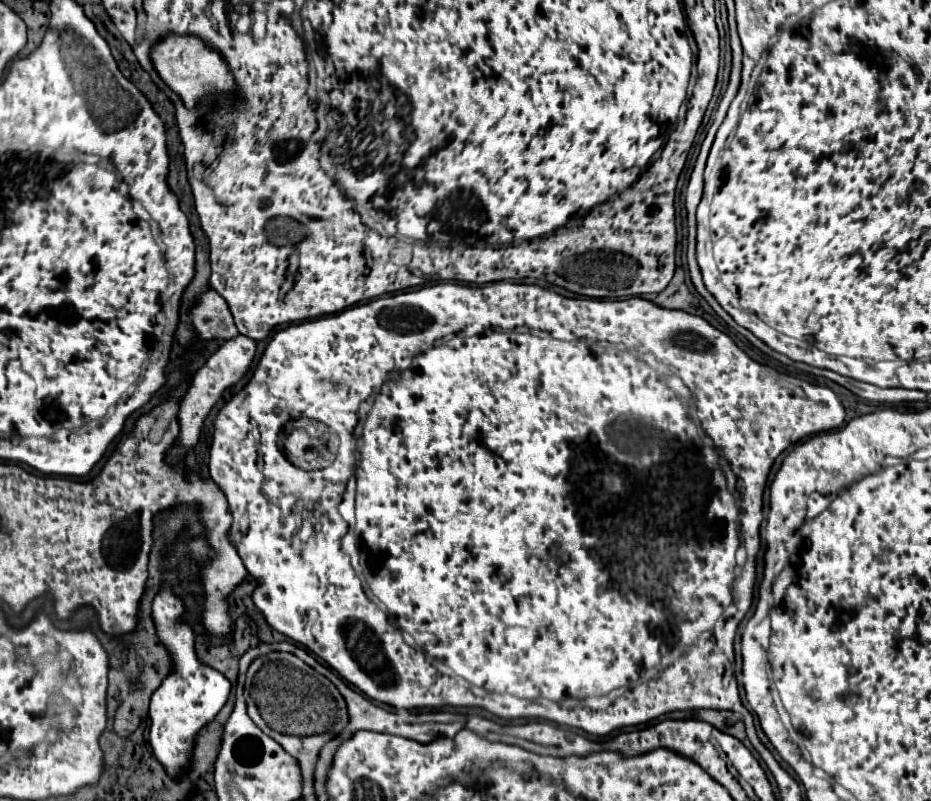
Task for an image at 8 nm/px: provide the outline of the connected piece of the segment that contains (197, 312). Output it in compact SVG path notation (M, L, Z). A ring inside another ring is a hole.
M212 289L198 299L198 303L192 309L192 317L194 327L202 339L226 341L238 335L228 303Z

